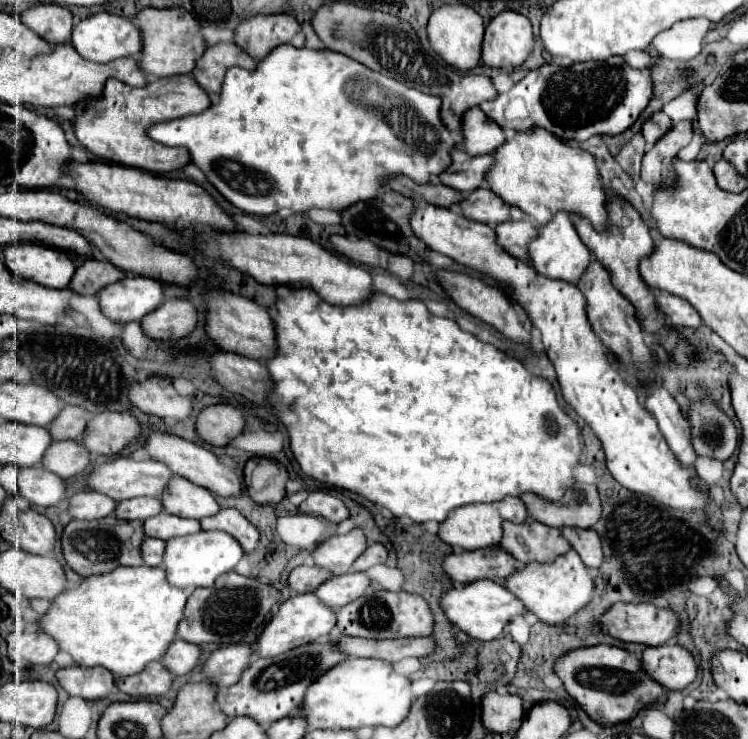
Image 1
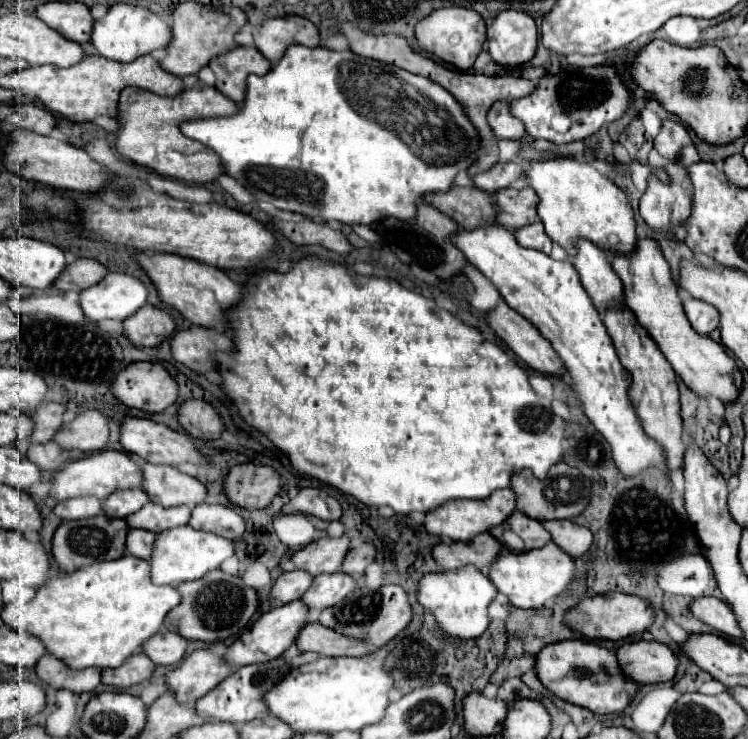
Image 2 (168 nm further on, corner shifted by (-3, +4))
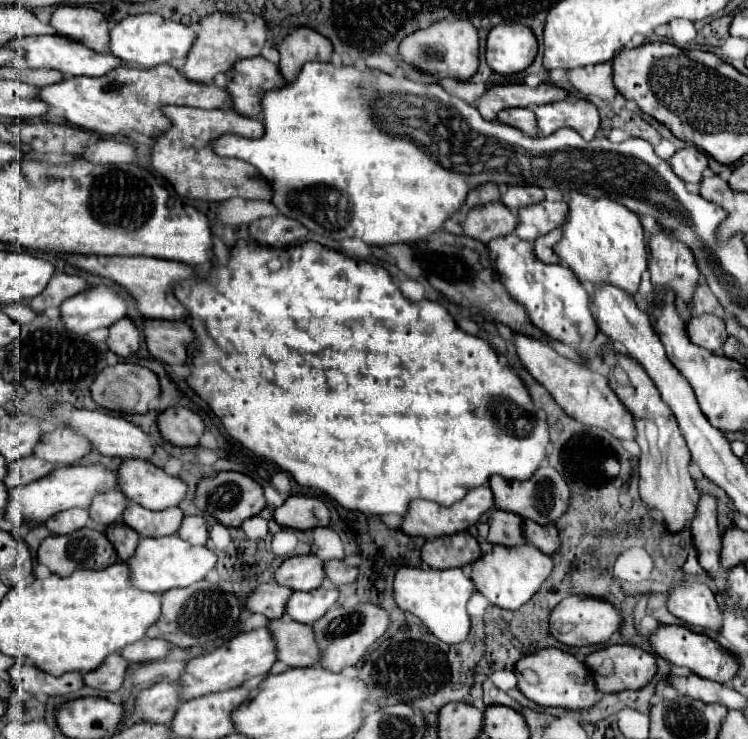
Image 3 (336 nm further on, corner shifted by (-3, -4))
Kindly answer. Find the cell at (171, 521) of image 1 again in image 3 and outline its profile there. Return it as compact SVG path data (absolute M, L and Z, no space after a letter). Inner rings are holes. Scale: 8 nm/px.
M130 503L124 515L124 523L138 531L140 537L164 537L174 535L182 525L184 513L178 507L170 507L168 511L150 511L136 503Z

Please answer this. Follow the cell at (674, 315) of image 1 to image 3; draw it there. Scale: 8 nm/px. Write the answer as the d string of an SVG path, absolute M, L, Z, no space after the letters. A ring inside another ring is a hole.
M704 313L704 315L694 315L688 325L686 325L688 337L692 343L702 345L704 349L712 353L722 353L722 343L728 337L724 329L724 321L718 315Z

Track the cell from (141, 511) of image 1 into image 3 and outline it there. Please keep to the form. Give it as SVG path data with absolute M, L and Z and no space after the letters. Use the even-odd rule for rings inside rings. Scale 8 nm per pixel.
M106 491L102 495L98 495L98 499L94 499L94 503L90 505L90 519L94 521L94 525L98 529L106 529L108 525L114 525L122 519L122 513L126 511L128 499L126 495L122 495L122 491Z

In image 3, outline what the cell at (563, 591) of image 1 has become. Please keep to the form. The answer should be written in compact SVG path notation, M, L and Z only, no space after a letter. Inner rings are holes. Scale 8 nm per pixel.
M530 543L512 547L512 549L498 545L498 547L492 547L490 553L484 553L484 557L478 559L478 563L472 563L470 577L474 579L476 589L492 605L498 605L508 611L516 611L538 593L538 589L552 573L552 569L554 569L554 559L542 553L538 547L532 547Z

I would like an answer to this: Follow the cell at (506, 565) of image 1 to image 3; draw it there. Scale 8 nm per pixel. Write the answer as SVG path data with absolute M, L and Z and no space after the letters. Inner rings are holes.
M464 531L462 535L448 535L442 539L426 541L422 547L422 561L432 569L466 567L482 557L480 543Z

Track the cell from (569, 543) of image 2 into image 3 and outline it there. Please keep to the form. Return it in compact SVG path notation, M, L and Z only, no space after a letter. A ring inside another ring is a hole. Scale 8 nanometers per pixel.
M524 521L524 533L528 543L538 547L540 551L546 551L546 555L556 555L560 549L560 533L556 525L538 525L534 521Z

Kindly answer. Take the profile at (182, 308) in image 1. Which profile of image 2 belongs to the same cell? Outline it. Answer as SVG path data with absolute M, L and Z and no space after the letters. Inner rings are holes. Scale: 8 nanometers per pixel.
M142 305L130 319L122 321L124 335L136 347L156 347L174 333L174 319L152 305Z

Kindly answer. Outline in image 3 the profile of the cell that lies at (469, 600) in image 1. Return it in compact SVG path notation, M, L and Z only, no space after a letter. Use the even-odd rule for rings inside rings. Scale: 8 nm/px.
M398 567L394 577L394 599L398 607L406 613L416 615L440 641L448 645L458 645L470 635L470 615L466 603L476 591L472 579L462 569L414 569Z

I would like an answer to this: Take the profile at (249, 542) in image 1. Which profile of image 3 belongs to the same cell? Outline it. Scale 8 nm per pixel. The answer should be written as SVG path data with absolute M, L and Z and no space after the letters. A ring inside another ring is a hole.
M202 515L184 517L182 527L180 527L180 531L178 531L178 535L180 535L182 539L186 539L188 543L194 543L194 545L206 545L208 533L210 533L210 525L204 521Z

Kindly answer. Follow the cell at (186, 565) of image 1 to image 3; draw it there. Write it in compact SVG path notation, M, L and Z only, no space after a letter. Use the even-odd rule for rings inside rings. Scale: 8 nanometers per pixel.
M178 535L172 537L156 537L156 539L142 539L134 559L126 563L132 573L132 583L150 593L166 593L174 587L190 587L206 577L210 569L216 567L216 553L208 547L196 547L180 539Z

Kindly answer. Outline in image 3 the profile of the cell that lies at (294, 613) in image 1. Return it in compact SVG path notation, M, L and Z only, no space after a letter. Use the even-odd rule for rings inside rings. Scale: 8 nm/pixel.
M268 627L238 633L236 637L226 641L222 647L214 649L212 653L206 653L188 661L184 673L180 675L182 685L186 687L186 699L202 697L202 695L216 693L216 691L228 691L230 687L240 687L250 677L266 675L270 667L276 663L276 659L278 659L276 643Z

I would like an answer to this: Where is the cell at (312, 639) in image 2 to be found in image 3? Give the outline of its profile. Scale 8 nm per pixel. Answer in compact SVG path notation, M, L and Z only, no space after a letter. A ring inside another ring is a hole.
M288 615L270 621L274 641L278 643L278 659L288 667L312 667L320 663L322 651L316 643L314 629L304 623L296 623Z

